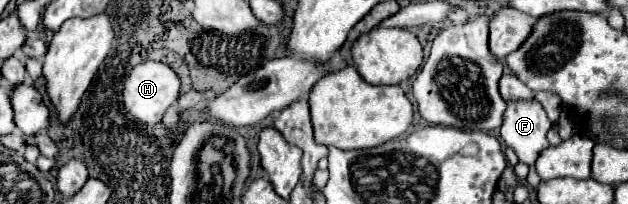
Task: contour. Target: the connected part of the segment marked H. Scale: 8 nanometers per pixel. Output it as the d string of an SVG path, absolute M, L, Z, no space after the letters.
M144 61L140 65L136 65L130 73L130 77L126 79L124 85L124 107L126 111L132 115L134 121L140 123L160 123L162 115L166 113L166 109L180 97L180 79L178 75L164 63L156 63L156 61Z

